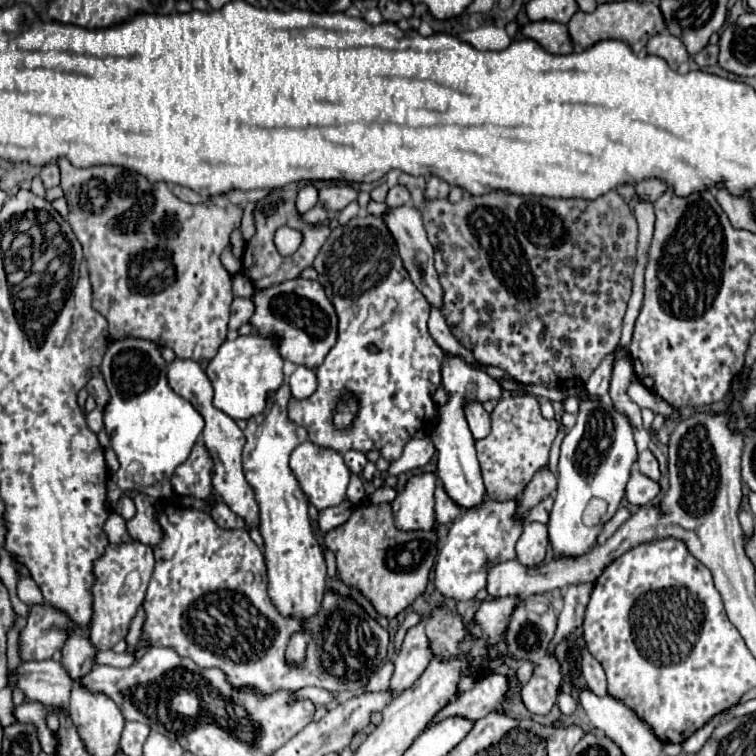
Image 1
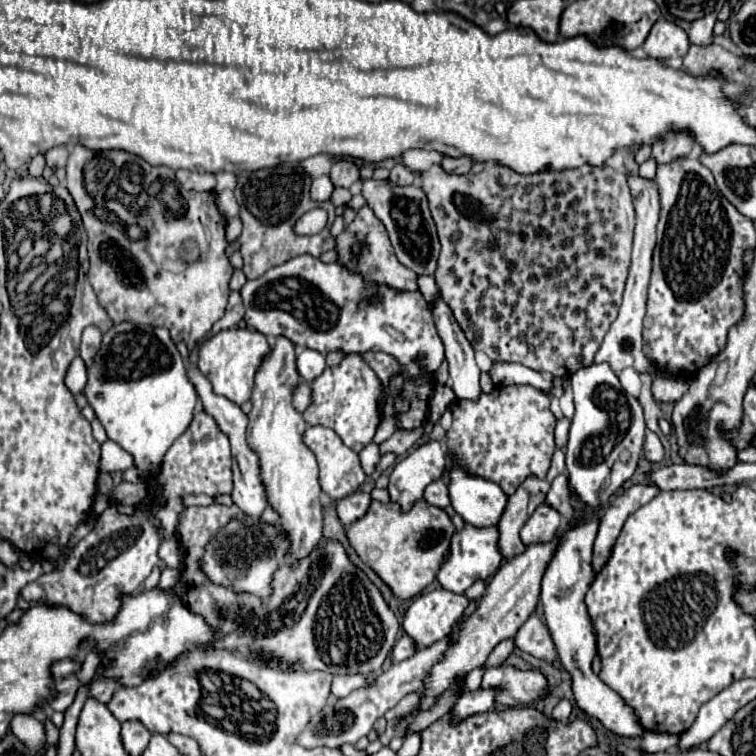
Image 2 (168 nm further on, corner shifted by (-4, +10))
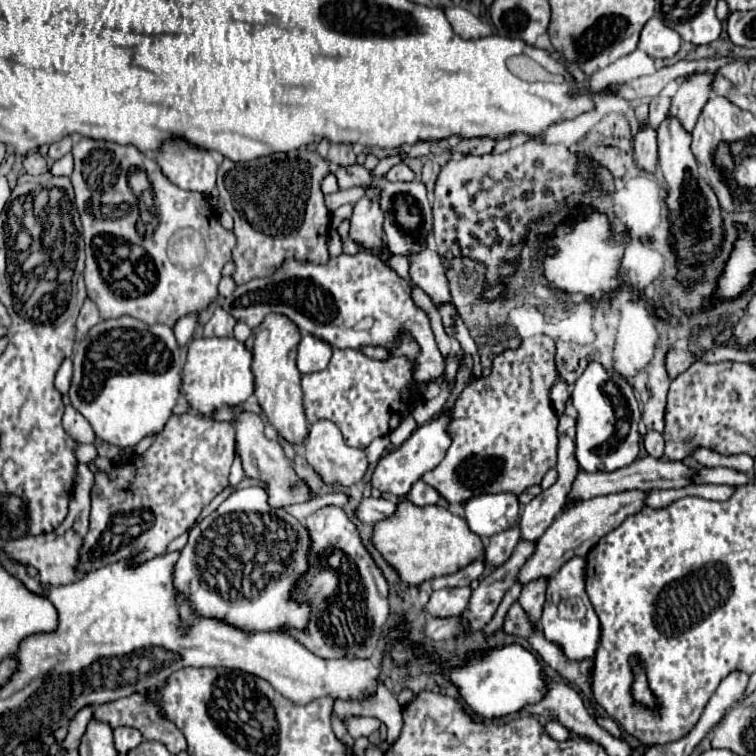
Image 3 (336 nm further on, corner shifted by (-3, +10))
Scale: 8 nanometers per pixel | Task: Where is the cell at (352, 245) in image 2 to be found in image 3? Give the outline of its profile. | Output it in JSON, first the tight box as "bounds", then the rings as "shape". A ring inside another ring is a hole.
{"bounds":[350,190,392,264],"shape":[[[368,190],[366,196],[360,198],[360,202],[356,202],[354,206],[354,214],[350,218],[350,240],[366,250],[380,250],[378,258],[388,264],[392,254],[382,240],[382,222],[384,214],[378,206],[378,198],[374,190]]]}

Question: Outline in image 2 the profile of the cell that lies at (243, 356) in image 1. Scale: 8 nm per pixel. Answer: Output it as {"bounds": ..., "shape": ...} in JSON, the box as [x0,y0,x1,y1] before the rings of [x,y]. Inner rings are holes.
{"bounds":[197,328,271,404],"shape":[[[241,328],[221,330],[219,334],[203,340],[203,344],[199,346],[197,368],[213,384],[215,394],[229,398],[235,404],[243,404],[251,398],[255,372],[257,372],[261,360],[269,354],[269,348],[271,346],[267,344],[267,338],[259,332],[249,332],[249,330],[241,330]]]}

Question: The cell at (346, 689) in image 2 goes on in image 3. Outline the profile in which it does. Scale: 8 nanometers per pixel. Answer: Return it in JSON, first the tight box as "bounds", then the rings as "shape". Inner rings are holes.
{"bounds":[334,680,404,744],"shape":[[[380,680],[380,684],[376,684],[376,692],[368,694],[360,700],[336,700],[334,702],[334,712],[344,718],[350,714],[356,716],[374,716],[378,720],[382,720],[388,726],[388,738],[390,744],[394,744],[402,732],[404,720],[402,720],[402,706],[398,704],[396,696],[384,686],[384,682]]]}

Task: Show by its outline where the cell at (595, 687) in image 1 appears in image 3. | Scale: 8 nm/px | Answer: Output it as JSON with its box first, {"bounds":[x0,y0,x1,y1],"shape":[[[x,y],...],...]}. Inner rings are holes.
{"bounds":[518,580,546,630],"shape":[[[536,580],[536,582],[526,584],[518,598],[532,628],[536,628],[536,630],[538,630],[538,620],[542,616],[542,608],[544,608],[544,600],[546,600],[544,594],[546,594],[546,580]]]}

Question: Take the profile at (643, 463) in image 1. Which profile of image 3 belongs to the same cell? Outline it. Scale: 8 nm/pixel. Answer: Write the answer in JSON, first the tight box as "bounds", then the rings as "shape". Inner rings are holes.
{"bounds":[644,430,664,458],"shape":[[[648,430],[646,436],[644,436],[644,448],[646,448],[646,452],[650,456],[662,458],[662,454],[664,454],[664,438],[662,438],[662,434]]]}

